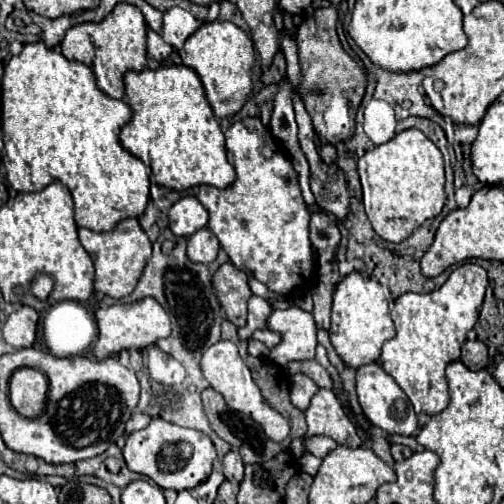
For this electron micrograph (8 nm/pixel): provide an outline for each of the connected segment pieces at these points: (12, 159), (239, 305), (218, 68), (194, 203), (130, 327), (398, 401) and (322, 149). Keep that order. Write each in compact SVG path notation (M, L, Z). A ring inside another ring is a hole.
M43 42L25 44L23 52L5 64L1 98L5 178L17 192L39 192L45 184L55 180L63 182L75 200L77 226L93 232L109 232L121 220L139 218L143 214L149 202L151 168L119 144L119 132L131 120L131 108L127 102L103 94L95 86L95 76L89 66L69 62L61 52L47 48Z
M231 262L219 266L213 276L213 286L217 290L217 298L227 312L227 318L237 326L247 324L247 300L251 298L249 288L249 272L235 268Z
M205 22L185 42L183 64L193 68L205 88L207 100L219 118L237 114L251 94L251 66L255 62L255 50L251 38L233 22Z
M185 196L169 210L169 228L175 236L191 236L199 228L205 228L209 212L195 196Z
M143 298L133 304L115 304L109 308L101 308L95 312L95 318L99 326L99 340L93 348L97 360L117 354L119 350L143 350L145 346L155 344L159 338L167 338L171 334L169 314L153 298Z
M365 364L357 370L357 396L367 420L387 434L401 434L413 436L417 430L417 416L413 412L413 404L405 396L405 392L397 386L397 382L377 364Z
M317 144L317 152L319 152L319 156L321 156L321 160L325 162L325 164L331 164L331 162L335 162L335 158L337 158L337 154L335 154L335 148L331 146L331 144Z

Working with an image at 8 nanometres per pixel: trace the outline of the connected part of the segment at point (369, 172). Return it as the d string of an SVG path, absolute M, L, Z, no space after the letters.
M415 128L375 146L359 158L363 204L373 230L387 242L403 242L425 220L435 218L445 204L445 174L439 148Z

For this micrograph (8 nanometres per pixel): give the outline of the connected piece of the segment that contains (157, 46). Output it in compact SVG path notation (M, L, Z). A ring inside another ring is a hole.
M153 30L147 32L147 58L161 62L163 58L167 58L171 54L171 50L173 48L167 42L163 42L163 38L157 32L153 32Z

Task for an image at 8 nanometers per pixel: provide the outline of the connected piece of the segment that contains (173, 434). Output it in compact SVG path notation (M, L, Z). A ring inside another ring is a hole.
M153 418L147 428L127 436L123 458L129 470L149 476L161 488L187 490L187 488L195 488L197 484L209 478L211 466L217 454L215 454L213 442L203 432L181 428L177 424L165 422L163 418ZM171 454L175 456L173 460L171 460Z

